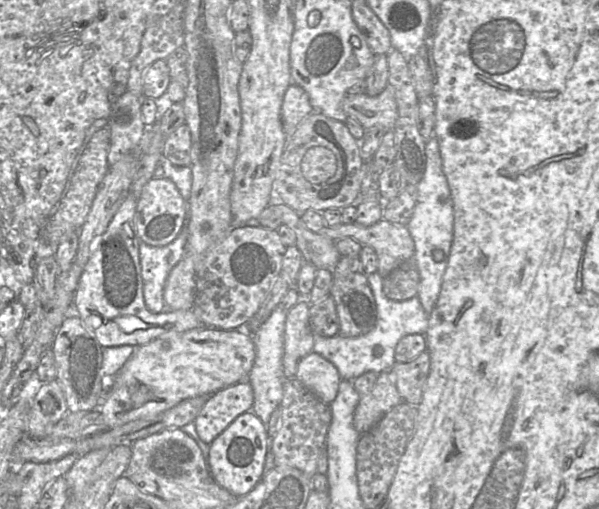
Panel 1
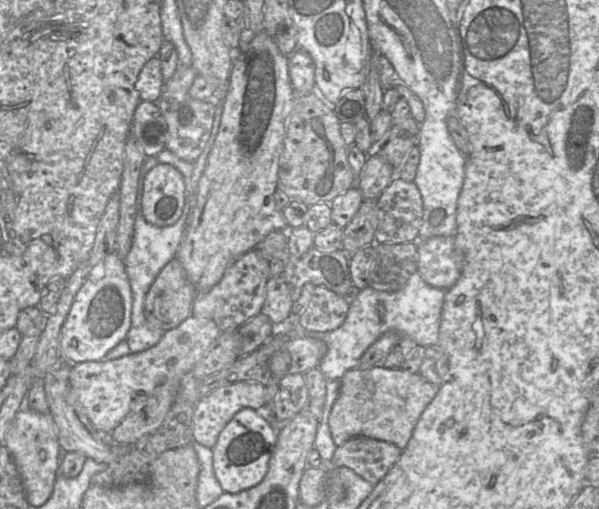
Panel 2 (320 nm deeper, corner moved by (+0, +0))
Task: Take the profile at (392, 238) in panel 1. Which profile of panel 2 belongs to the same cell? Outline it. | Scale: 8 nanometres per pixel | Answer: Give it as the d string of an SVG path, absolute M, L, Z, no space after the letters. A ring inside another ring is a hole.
M264 30L257 33L247 45L233 51L234 62L219 132L198 183L197 202L191 223L187 228L185 226L185 235L176 255L197 293L206 292L215 286L241 255L255 249L271 232L288 232L282 211L275 202L275 191L278 188L279 160L287 123L296 102L296 92L288 73L289 57L281 53Z

